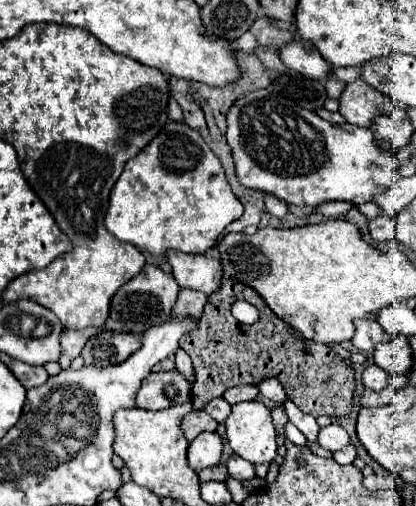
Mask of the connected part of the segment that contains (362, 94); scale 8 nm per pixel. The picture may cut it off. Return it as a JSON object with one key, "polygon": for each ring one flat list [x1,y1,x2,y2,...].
{"polygon":[[362,78,348,84,340,96,340,114,346,118,346,122,356,126,372,126,376,116,392,112,394,106,396,102,366,86]]}

